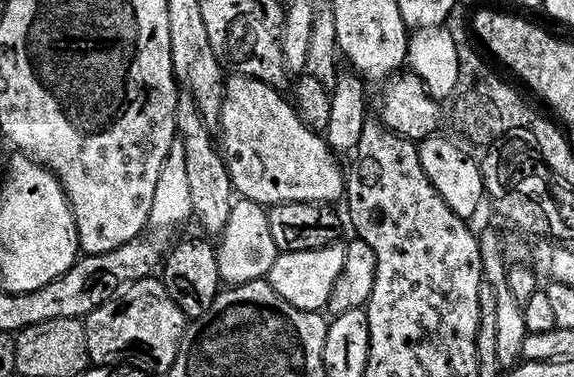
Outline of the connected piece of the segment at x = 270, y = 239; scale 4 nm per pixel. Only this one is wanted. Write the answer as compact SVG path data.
M253 198L237 200L232 213L226 218L220 236L218 253L218 278L227 288L242 287L257 279L266 279L272 265L279 257L279 240L272 233L271 216L266 216L267 208L255 203Z

